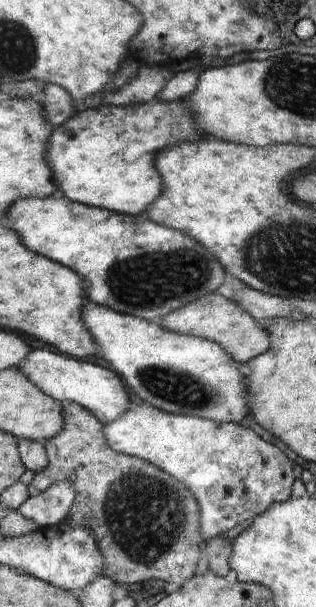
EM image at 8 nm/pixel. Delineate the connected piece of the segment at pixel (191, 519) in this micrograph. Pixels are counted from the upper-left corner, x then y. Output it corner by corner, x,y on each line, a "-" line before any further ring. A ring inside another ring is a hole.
62,403
65,428
53,439
45,441
48,466
35,473
27,486
30,496
35,496
55,481
70,480
76,488
73,506
65,518
70,527
87,525
94,530
102,555
106,558
106,568
102,576
112,578
116,584
143,582
152,579
182,587
197,570
197,560
201,554
201,524
199,505
194,494
175,477
152,465
149,461
114,451
105,438
104,423
89,409
80,404
-
173,518
175,518
175,556
173,556

